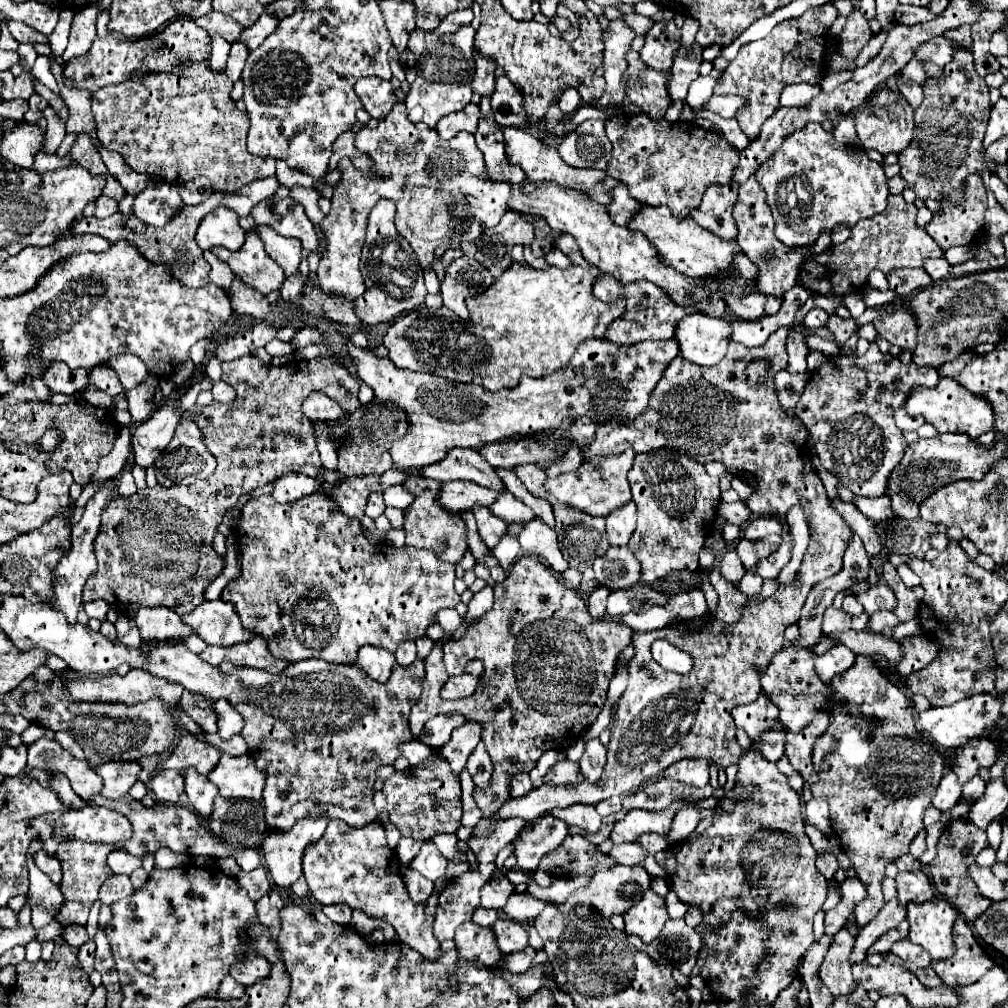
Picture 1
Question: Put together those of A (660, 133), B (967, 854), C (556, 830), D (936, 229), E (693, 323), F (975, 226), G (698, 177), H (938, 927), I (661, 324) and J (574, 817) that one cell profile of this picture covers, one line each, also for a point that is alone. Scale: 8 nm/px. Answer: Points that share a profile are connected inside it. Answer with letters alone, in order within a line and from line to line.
A G
B
C
D F
E
H
I
J

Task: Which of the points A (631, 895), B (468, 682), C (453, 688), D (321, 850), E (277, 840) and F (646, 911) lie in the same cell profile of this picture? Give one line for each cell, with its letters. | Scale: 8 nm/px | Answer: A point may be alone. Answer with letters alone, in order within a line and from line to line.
A
B C
D
E
F

